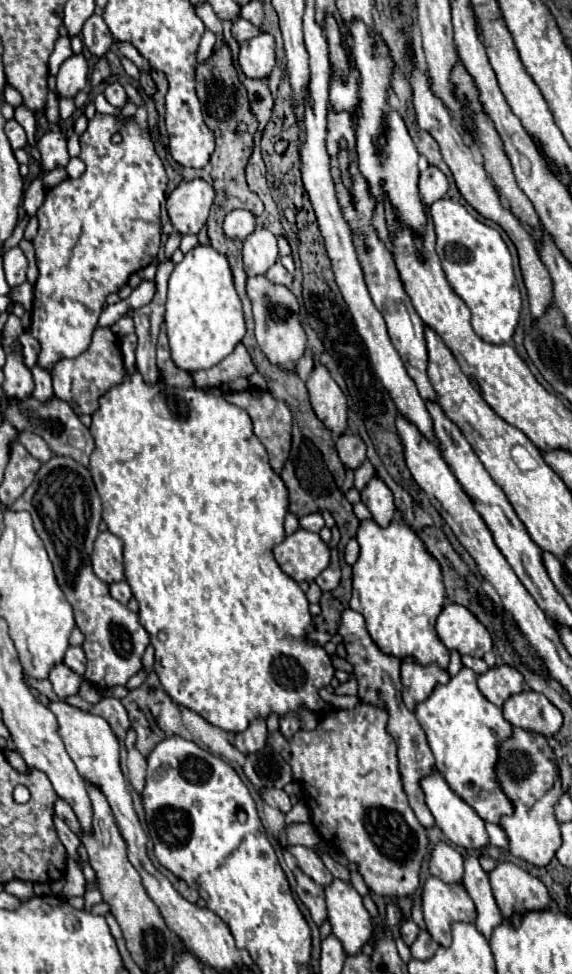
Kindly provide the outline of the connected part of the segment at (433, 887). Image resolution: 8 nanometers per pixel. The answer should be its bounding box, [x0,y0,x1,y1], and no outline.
[423,876,475,948]

